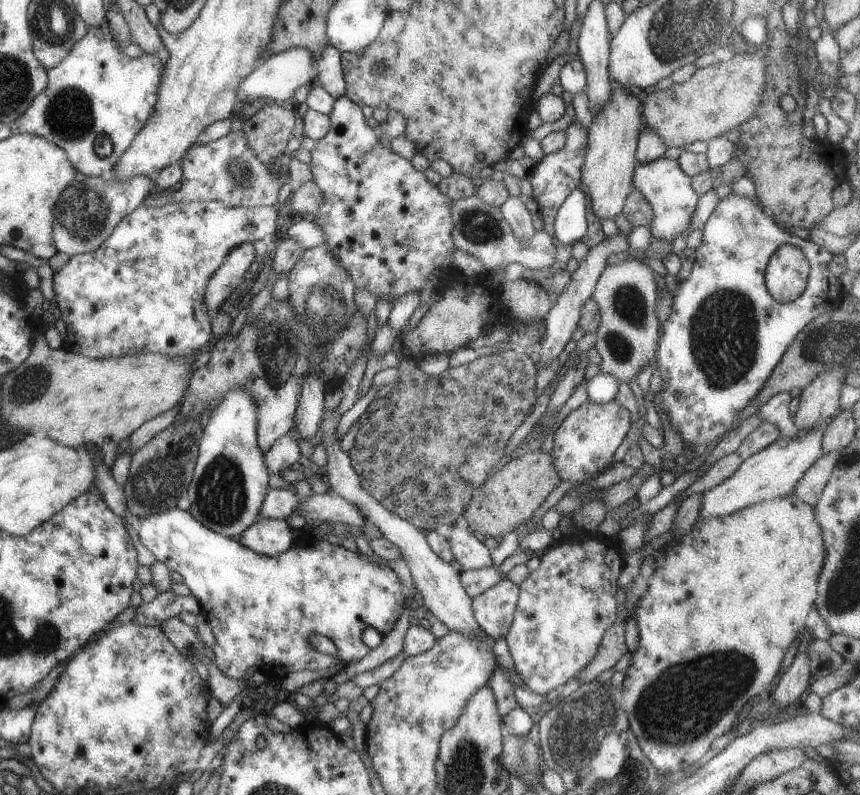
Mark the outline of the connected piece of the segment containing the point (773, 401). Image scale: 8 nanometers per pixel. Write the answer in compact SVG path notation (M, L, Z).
M788 392L775 394L756 412L757 416L761 418L761 422L769 422L777 428L778 437L781 438L795 438L795 436L798 436L793 418L789 414L788 403L790 400Z

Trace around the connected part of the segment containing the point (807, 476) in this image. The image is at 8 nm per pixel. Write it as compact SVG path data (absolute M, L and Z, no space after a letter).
M822 452L811 467L807 468L807 471L803 472L801 478L797 480L792 495L805 504L815 507L840 456L840 452Z

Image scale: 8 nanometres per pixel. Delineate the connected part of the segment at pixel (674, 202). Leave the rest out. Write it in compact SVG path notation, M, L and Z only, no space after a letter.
M657 158L645 164L636 164L633 168L632 187L637 188L647 200L651 208L651 222L649 222L650 238L673 242L673 240L687 232L691 214L699 202L699 195L695 194L690 186L690 177L684 174L675 158Z

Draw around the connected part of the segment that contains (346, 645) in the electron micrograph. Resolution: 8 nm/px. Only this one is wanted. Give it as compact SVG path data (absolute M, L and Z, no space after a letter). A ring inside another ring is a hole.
M176 507L171 508L171 510L159 510L143 519L135 520L135 528L141 545L151 552L158 562L165 564L170 572L179 574L181 580L183 580L182 584L185 584L185 586L189 588L189 592L191 592L193 597L198 601L202 611L201 614L204 616L204 619L207 620L209 629L211 633L213 633L213 638L215 638L215 642L213 642L213 645L209 648L213 655L213 659L211 660L213 660L215 666L221 671L221 674L227 676L227 678L235 678L237 680L240 678L244 679L245 670L247 670L247 668L254 668L259 672L263 672L268 678L283 680L291 671L325 670L325 668L329 668L329 666L335 666L337 662L356 663L368 652L368 648L361 641L360 633L362 630L365 630L365 628L374 628L381 634L381 637L383 637L384 634L387 634L387 632L392 629L397 618L399 618L402 613L405 588L399 583L395 572L393 572L391 568L383 565L377 566L377 564L371 564L371 562L367 562L365 558L361 558L361 556L357 556L357 554L345 550L345 548L342 548L340 545L335 546L329 544L329 542L325 540L319 541L315 540L315 538L311 538L311 536L301 534L292 542L291 546L289 546L285 552L277 556L263 556L263 554L257 554L257 552L253 552L249 550L249 548L241 546L237 538L225 537L204 528L193 519L193 516L191 516L188 511L179 510ZM315 634L328 638L335 645L336 652L333 656L331 656L331 654L321 654L321 652L317 652L311 646L309 636Z

